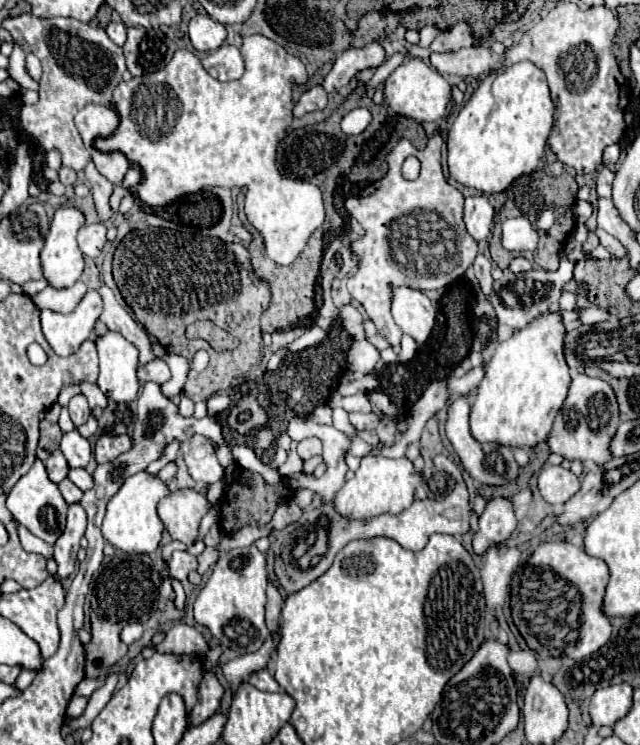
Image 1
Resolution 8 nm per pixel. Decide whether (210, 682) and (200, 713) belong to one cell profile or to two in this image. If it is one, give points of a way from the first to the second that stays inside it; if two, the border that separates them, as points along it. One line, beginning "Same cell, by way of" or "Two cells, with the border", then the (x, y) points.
Same cell, by way of (210, 694)

